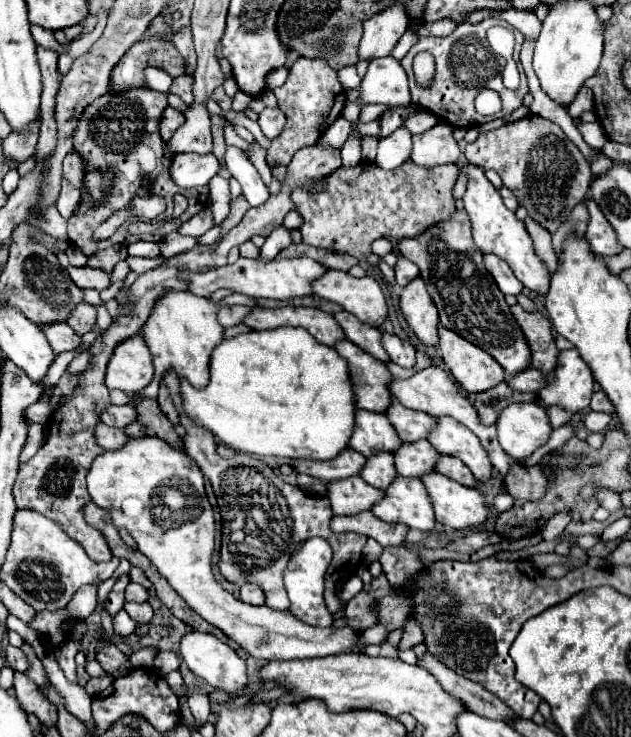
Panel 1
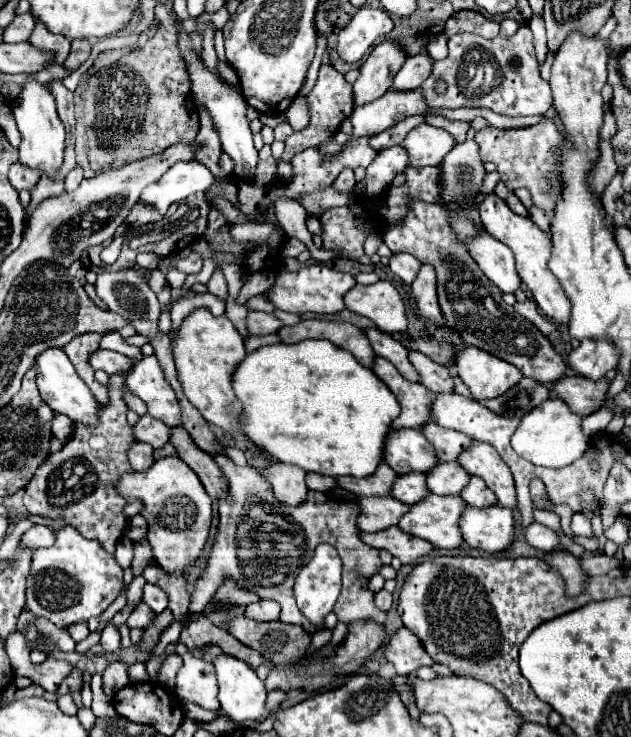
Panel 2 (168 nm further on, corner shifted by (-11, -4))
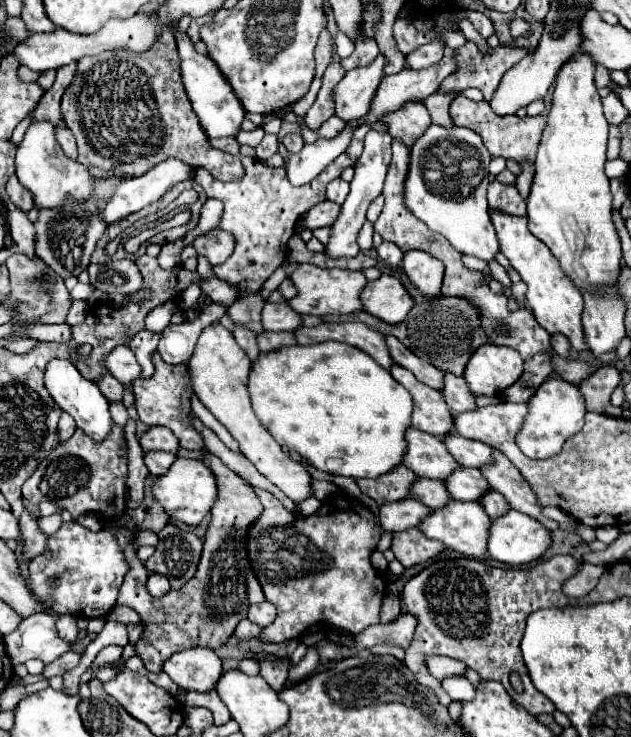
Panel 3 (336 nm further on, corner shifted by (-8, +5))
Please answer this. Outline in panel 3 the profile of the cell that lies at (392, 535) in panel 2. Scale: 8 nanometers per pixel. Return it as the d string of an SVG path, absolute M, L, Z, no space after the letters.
M407 530L393 534L391 550L395 552L395 558L403 564L403 568L413 568L431 558L437 558L445 550L445 546L437 540L425 538L419 530Z

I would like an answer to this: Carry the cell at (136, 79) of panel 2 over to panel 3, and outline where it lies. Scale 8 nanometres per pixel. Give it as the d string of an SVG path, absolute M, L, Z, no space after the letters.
M169 28L163 30L159 42L149 52L135 54L121 48L81 58L75 78L63 94L61 110L63 122L77 138L77 160L89 170L103 170L91 172L97 178L143 176L167 158L179 158L191 164L191 168L205 168L221 182L243 176L243 164L237 156L215 150L209 144L185 94L181 58Z

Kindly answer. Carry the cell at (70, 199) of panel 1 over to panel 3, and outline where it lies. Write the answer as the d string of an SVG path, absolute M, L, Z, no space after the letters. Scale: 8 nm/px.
M59 124L57 126L57 142L59 146L63 148L63 152L69 156L69 158L77 158L77 146L75 146L75 138L73 134L69 132L69 128L65 124Z

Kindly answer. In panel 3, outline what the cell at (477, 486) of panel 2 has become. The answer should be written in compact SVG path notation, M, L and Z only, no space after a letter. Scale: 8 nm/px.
M487 492L483 498L481 498L481 506L483 510L491 516L491 518L497 518L497 516L503 516L503 512L511 510L509 502L499 494L499 492Z

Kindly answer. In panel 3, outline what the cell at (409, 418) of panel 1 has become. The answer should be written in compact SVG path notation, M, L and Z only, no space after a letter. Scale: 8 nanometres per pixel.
M447 434L445 444L453 458L465 468L483 468L485 464L493 462L493 448L483 442L475 442L459 434Z

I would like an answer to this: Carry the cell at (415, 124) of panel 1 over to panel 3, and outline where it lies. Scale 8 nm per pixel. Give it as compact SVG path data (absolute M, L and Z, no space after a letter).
M361 126L361 128L359 128L359 132L355 132L355 134L353 134L353 140L351 140L349 148L345 150L345 152L347 152L347 154L353 159L353 166L356 165L359 160L359 156L361 156L363 152L363 138L365 138L365 128Z

